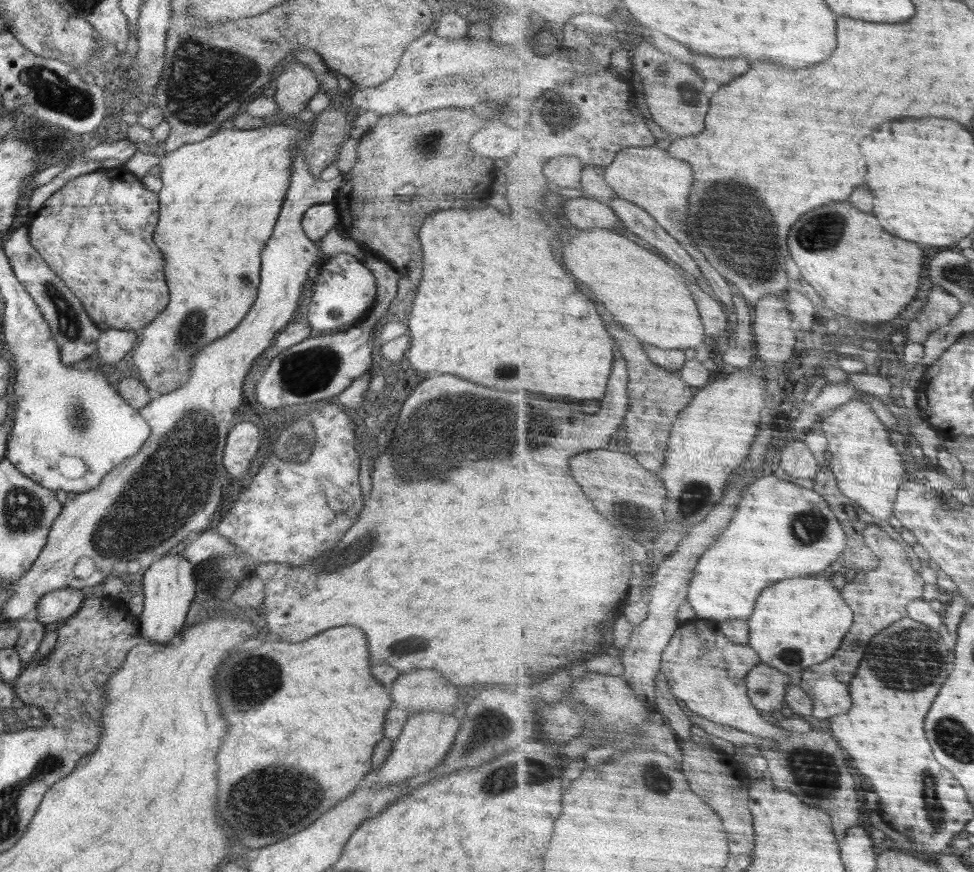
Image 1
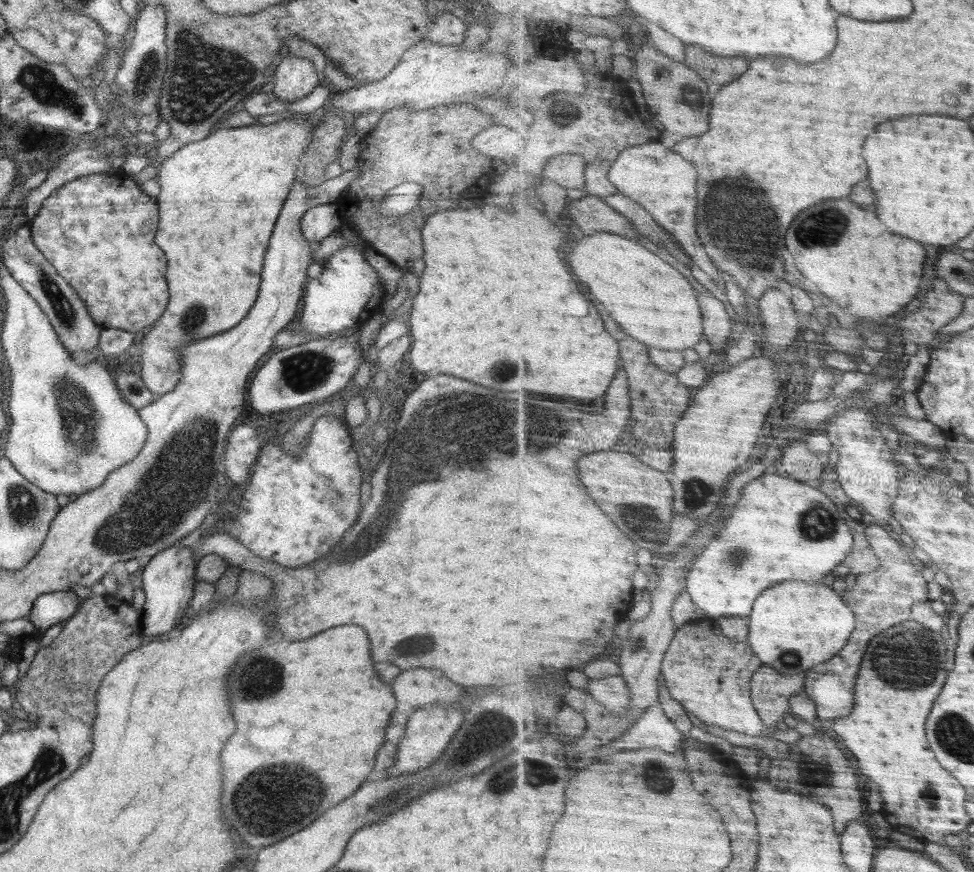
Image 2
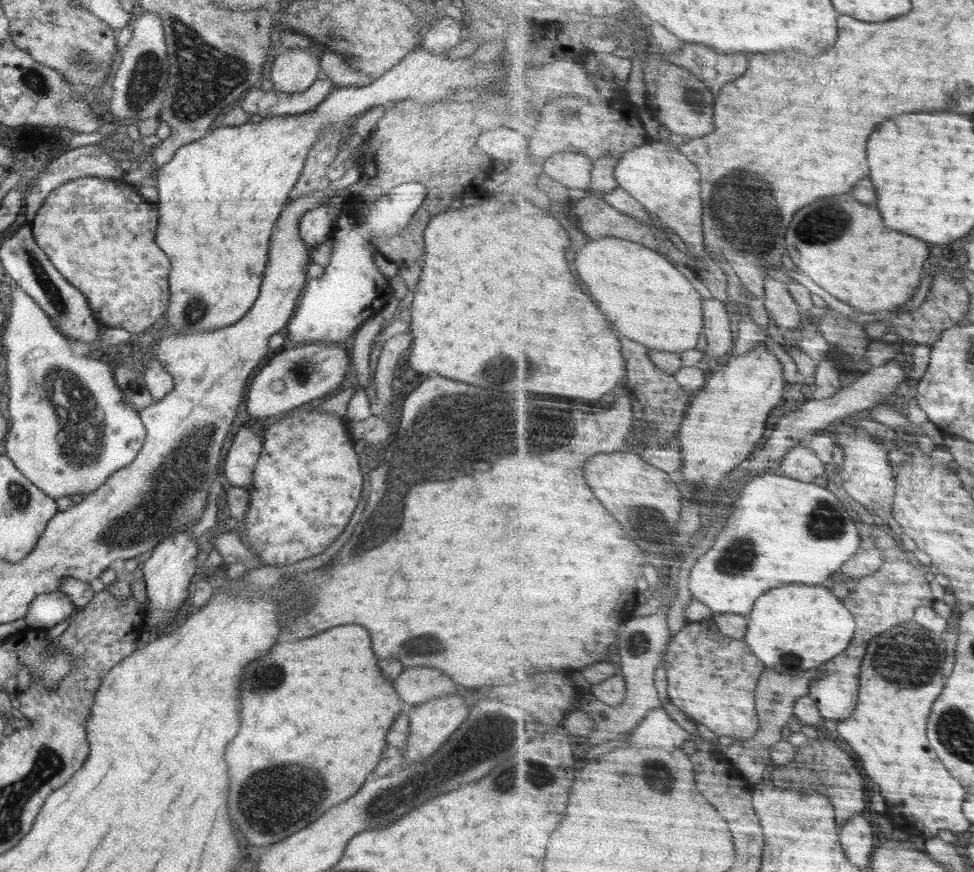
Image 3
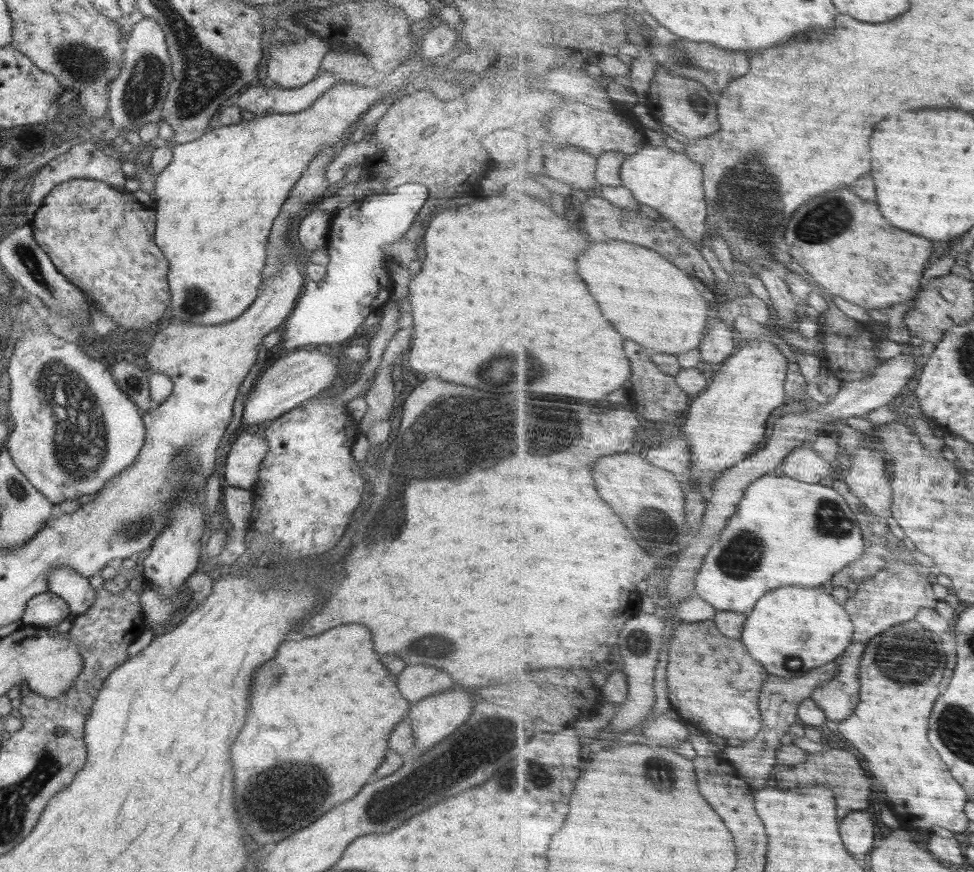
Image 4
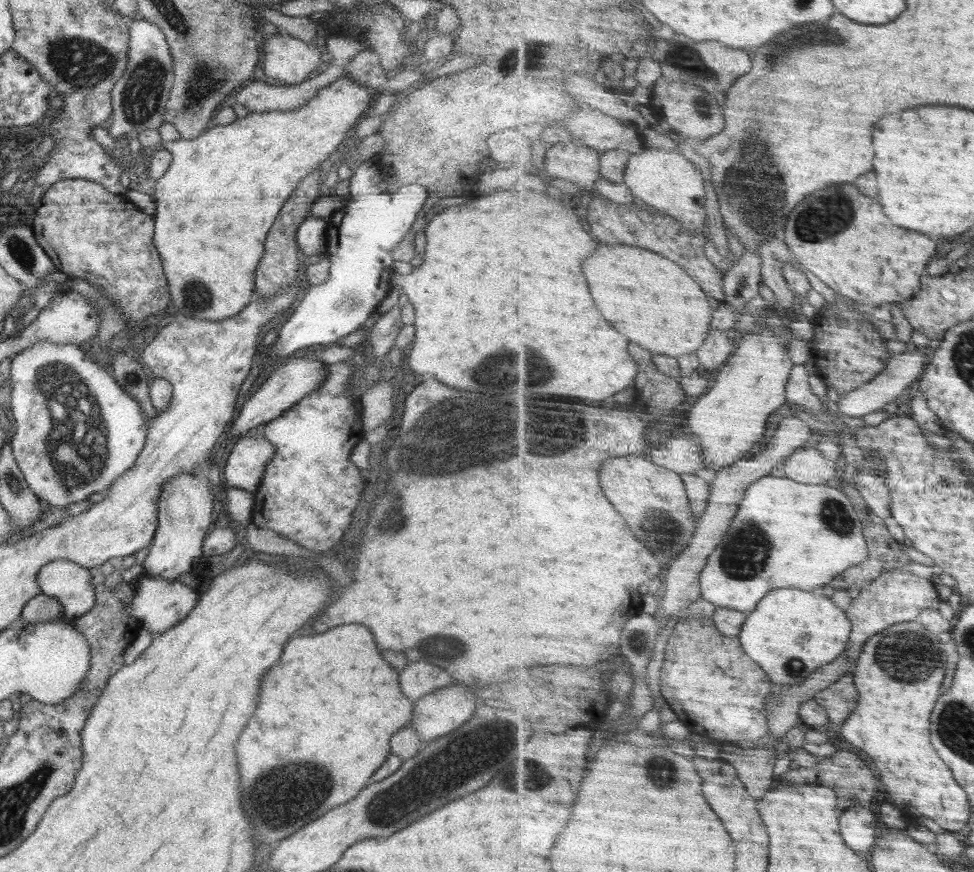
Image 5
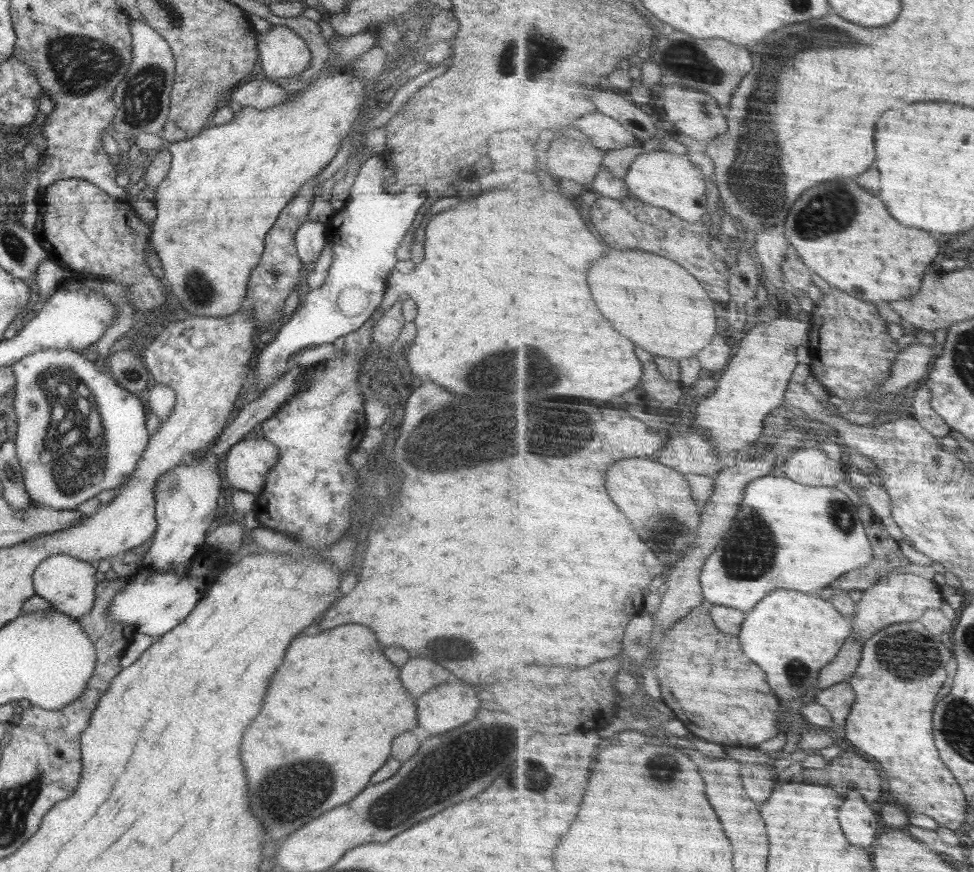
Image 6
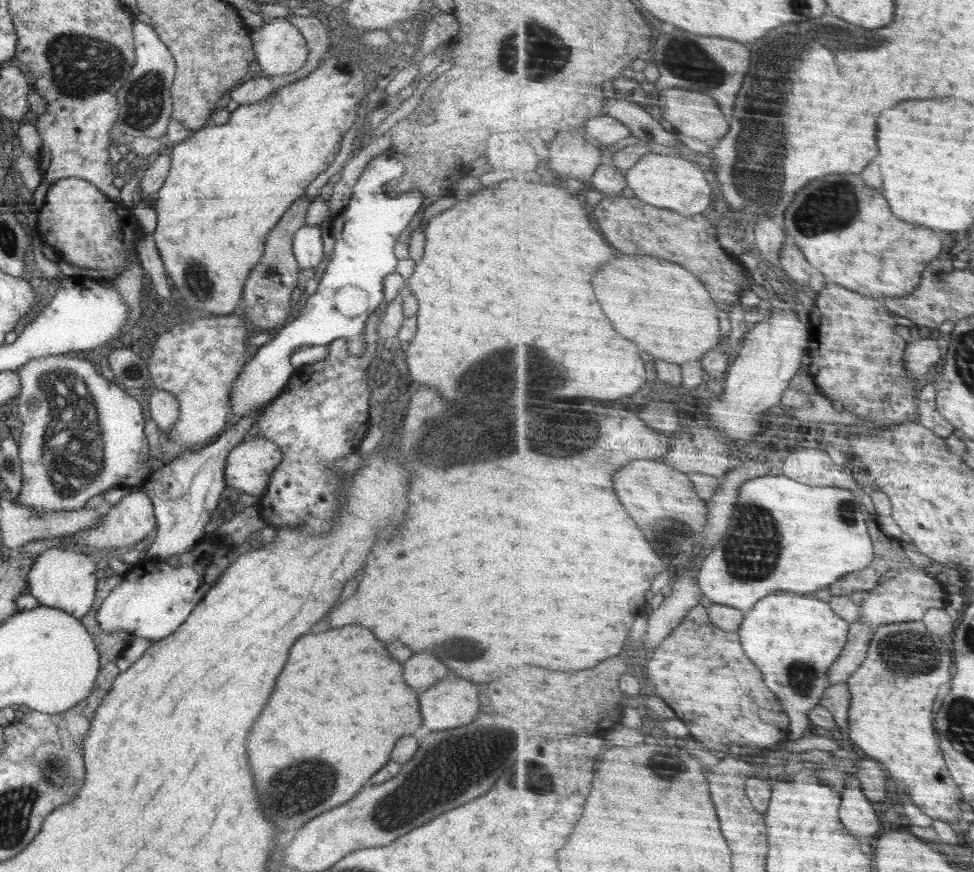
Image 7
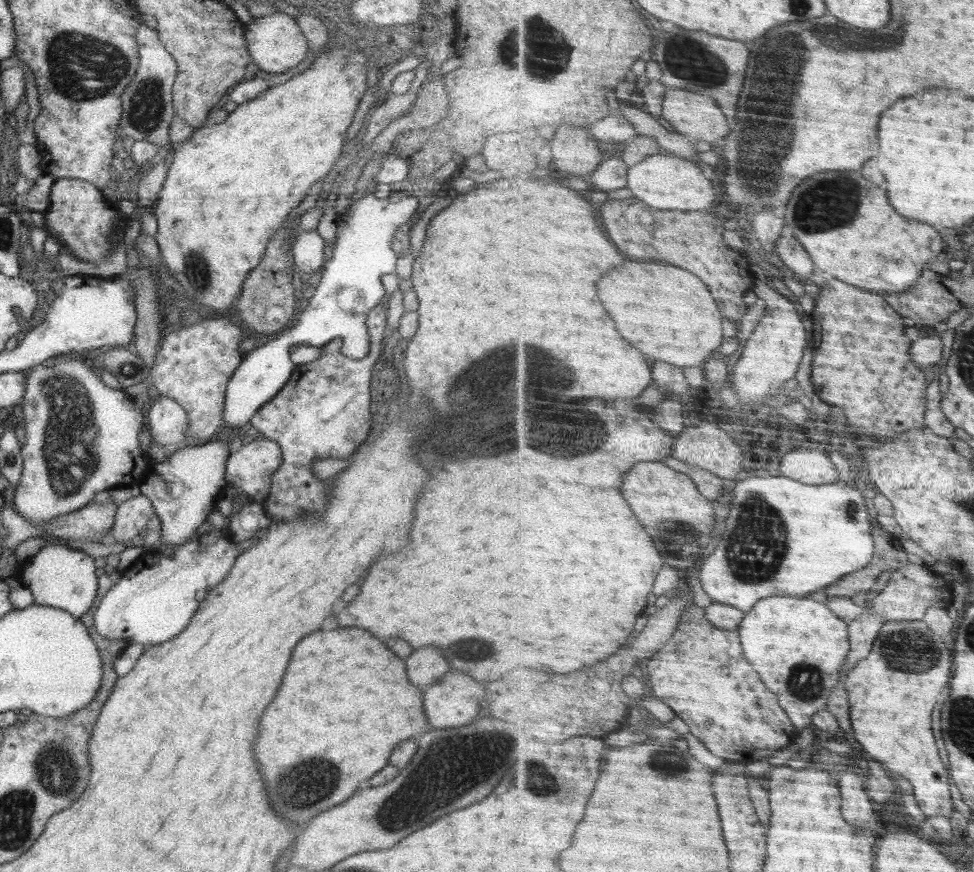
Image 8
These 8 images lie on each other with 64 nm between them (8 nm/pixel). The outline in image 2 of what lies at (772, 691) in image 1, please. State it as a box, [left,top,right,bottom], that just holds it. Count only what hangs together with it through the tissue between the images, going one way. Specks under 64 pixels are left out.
[754,664,808,728]

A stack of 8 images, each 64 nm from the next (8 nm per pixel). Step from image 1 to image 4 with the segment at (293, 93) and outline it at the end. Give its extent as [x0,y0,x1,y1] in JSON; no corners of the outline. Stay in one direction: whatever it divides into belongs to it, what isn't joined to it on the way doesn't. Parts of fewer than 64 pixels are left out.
[266,34,330,89]

